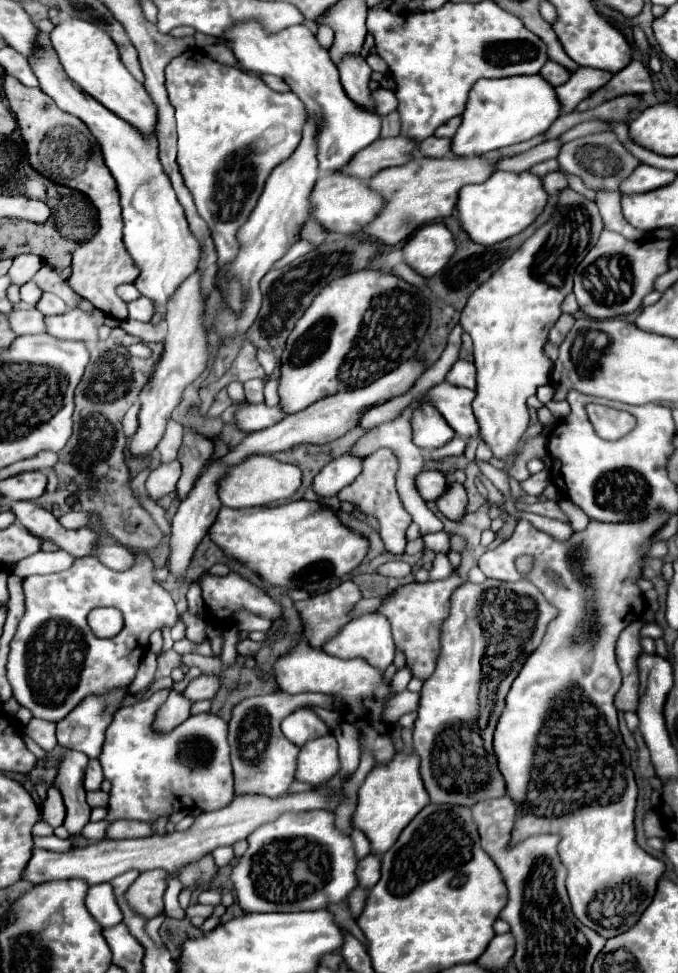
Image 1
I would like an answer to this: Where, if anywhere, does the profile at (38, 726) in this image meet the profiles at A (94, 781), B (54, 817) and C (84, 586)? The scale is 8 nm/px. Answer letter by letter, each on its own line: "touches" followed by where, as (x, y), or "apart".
A: apart
B: apart
C: touches (45, 719)

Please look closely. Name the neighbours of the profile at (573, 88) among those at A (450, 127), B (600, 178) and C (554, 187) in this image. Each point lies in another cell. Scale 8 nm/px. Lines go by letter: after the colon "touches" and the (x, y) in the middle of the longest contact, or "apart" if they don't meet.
A: apart
B: apart
C: apart

